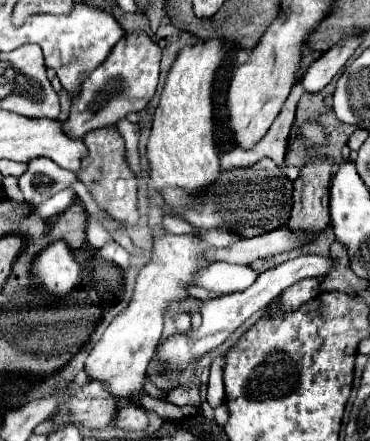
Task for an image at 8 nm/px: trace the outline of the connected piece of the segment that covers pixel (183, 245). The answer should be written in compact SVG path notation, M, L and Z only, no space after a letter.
M153 205L149 207L149 225L153 229L155 245L153 245L153 255L151 261L141 269L137 277L137 287L131 305L113 319L113 323L107 327L103 333L101 341L91 349L87 357L87 373L107 385L107 389L117 395L117 397L129 397L137 399L137 403L145 405L145 409L155 409L163 419L177 421L183 417L181 409L177 405L169 405L167 401L159 401L149 397L143 391L143 381L145 381L145 371L147 365L153 357L153 349L157 347L163 331L163 313L171 301L187 297L185 287L191 285L191 275L209 263L205 261L203 253L207 247L229 247L229 243L237 241L239 237L233 235L227 229L195 229L195 235L185 237L185 235L169 235L163 233L161 229L161 219L163 219L163 209Z

